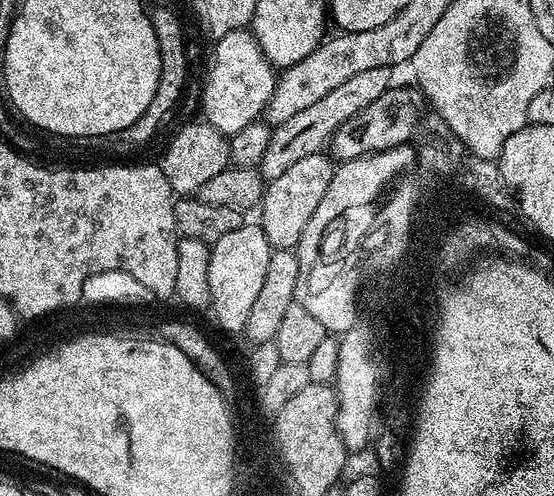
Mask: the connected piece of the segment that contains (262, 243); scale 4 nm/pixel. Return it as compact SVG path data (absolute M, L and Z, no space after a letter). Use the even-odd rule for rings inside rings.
M242 222L239 230L223 234L223 238L211 245L211 267L207 270L207 283L211 285L209 308L223 331L244 333L247 318L251 315L251 305L255 303L255 297L263 286L267 262L271 262L273 250L267 242L267 234L263 234L260 223L257 222Z

